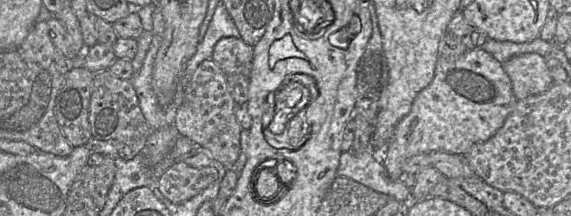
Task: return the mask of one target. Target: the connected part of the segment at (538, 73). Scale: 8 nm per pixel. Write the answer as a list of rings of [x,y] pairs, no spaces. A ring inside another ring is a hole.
[[[537,53],[512,57],[503,67],[511,80],[517,100],[541,94],[553,83],[546,59]]]

